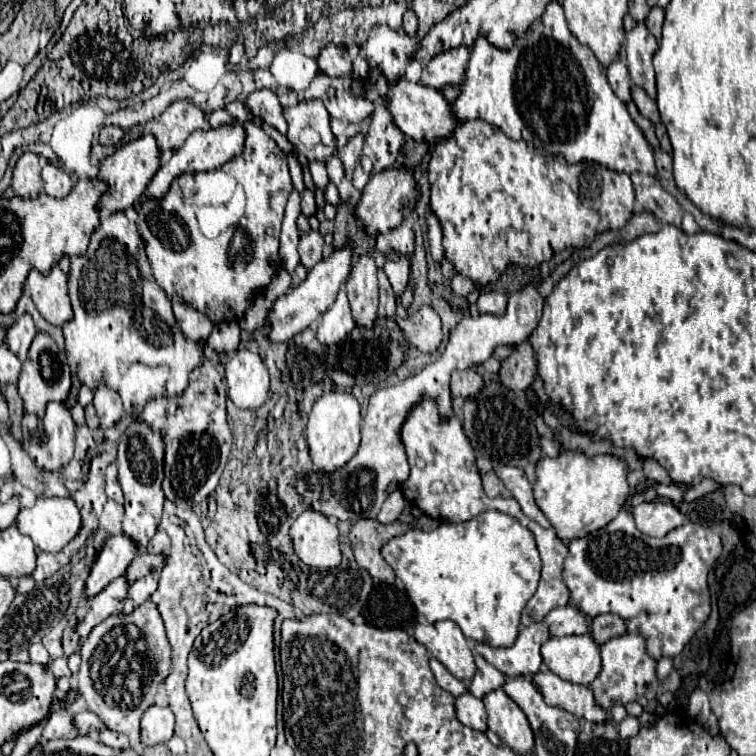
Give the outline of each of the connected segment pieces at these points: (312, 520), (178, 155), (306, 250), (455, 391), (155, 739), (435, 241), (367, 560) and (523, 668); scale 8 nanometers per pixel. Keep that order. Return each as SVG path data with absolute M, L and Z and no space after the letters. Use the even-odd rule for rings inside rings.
M305 510L291 526L297 556L313 568L335 568L341 564L339 530L323 514Z
M237 122L233 126L221 126L217 130L207 130L207 132L205 130L197 130L197 132L193 132L187 138L187 142L183 144L183 148L179 148L169 162L161 164L161 168L157 170L157 174L149 182L147 192L141 196L141 202L147 200L147 198L153 198L153 200L165 198L165 194L169 192L169 186L173 184L173 180L179 178L181 174L187 174L187 172L207 172L207 170L213 170L213 168L221 168L227 160L231 160L235 154L241 152L243 138L245 138L245 130Z
M305 232L299 240L299 256L301 256L301 264L311 270L321 258L323 258L323 236L319 232Z
M455 370L451 374L451 394L461 398L473 398L483 386L483 378L477 370Z
M155 704L141 718L141 742L145 746L167 742L173 736L173 726L175 726L175 718L171 708Z
M429 210L427 212L427 240L429 240L429 252L435 262L443 260L443 246L441 246L441 224L437 216Z
M363 518L357 520L351 526L349 540L353 546L353 554L359 566L363 566L372 577L374 585L380 583L393 584L395 572L393 568L383 560L379 554L379 548L393 536L407 532L411 526L405 522L391 522L391 524L381 524L375 518Z
M533 622L525 626L511 648L493 648L489 644L475 644L489 664L501 670L507 678L515 676L535 676L541 668L539 648L549 640L549 628L545 622Z

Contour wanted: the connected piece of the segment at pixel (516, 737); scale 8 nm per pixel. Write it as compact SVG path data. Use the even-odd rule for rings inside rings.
M501 688L489 692L483 702L489 714L489 728L501 738L501 742L517 754L531 752L533 732L523 710Z

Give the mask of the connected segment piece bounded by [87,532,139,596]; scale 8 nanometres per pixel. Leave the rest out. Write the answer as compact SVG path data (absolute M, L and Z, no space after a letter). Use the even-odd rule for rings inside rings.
M123 532L109 536L87 578L87 586L89 586L87 596L99 594L111 580L121 576L125 568L131 564L131 560L137 556L137 552L139 552L137 544Z

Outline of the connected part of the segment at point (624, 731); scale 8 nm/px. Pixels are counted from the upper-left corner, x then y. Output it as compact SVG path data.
M627 716L627 718L619 724L619 734L621 734L623 738L631 738L631 736L635 736L635 734L639 732L639 728L641 728L639 718L637 718L637 716Z

